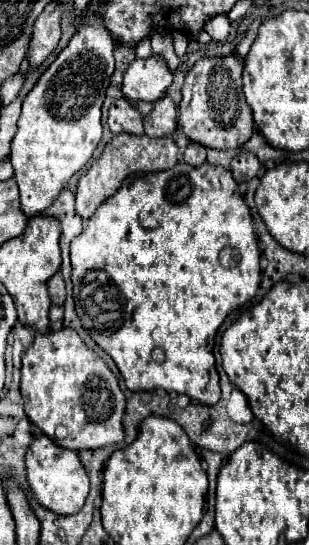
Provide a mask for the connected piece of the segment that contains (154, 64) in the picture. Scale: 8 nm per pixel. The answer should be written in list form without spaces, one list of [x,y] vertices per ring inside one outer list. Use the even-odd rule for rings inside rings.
[[[152,54],[150,58],[136,58],[128,66],[122,92],[130,100],[154,102],[166,94],[172,80],[174,72],[168,68],[168,62],[160,54]]]

